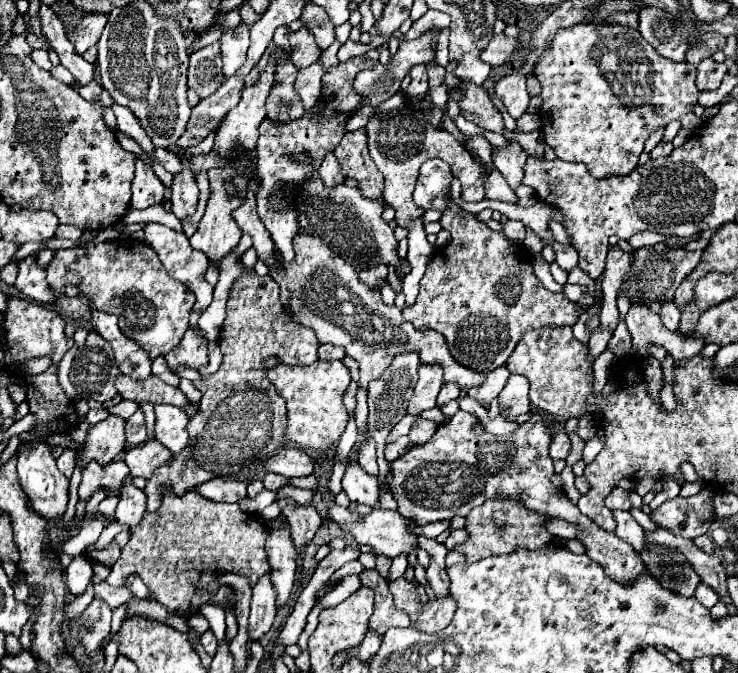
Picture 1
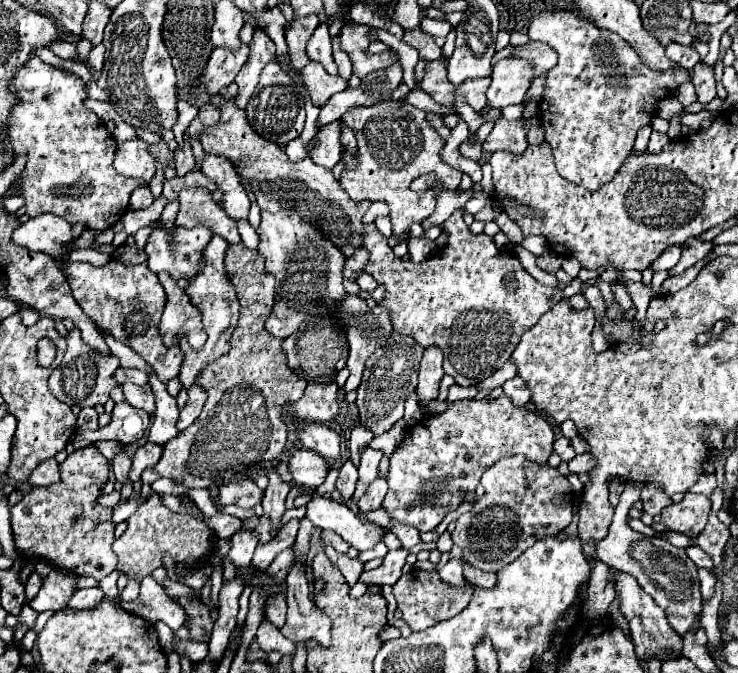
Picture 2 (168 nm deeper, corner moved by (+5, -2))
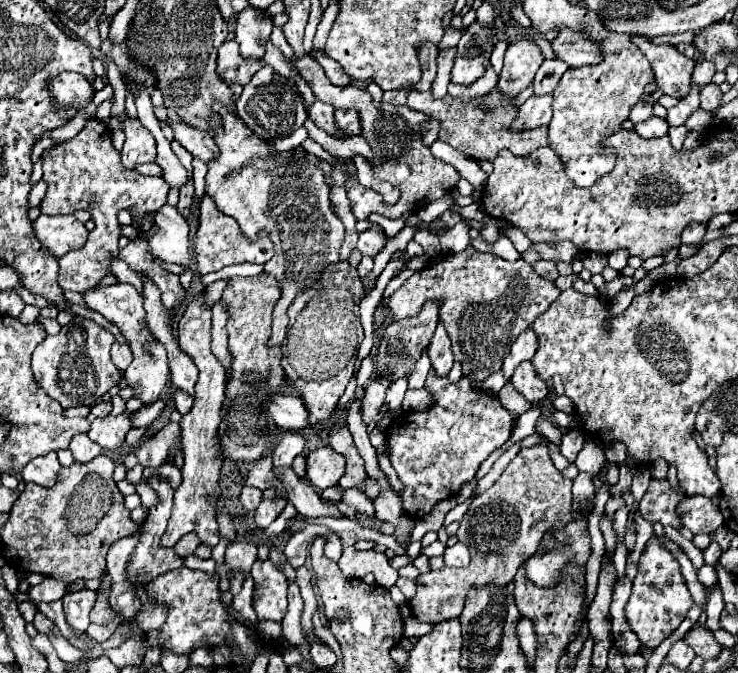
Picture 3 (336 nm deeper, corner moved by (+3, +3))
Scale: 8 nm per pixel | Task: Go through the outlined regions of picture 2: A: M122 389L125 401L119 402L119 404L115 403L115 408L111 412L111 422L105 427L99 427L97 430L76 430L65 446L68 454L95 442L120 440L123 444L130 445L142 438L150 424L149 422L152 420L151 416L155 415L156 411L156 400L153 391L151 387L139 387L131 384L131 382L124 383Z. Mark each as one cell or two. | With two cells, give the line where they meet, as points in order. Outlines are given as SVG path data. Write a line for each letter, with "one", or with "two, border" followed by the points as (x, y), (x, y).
A: two, border (125, 401), (138, 408), (151, 415)

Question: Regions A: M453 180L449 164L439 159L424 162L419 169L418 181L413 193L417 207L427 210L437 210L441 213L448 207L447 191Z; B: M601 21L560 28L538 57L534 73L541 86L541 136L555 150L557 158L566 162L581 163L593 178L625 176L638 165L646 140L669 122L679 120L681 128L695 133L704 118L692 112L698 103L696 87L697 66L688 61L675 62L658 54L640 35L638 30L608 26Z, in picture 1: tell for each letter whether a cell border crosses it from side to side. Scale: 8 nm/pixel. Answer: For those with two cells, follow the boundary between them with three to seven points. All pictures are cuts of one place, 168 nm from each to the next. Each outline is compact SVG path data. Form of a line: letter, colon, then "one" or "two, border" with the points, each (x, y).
A: one
B: one

